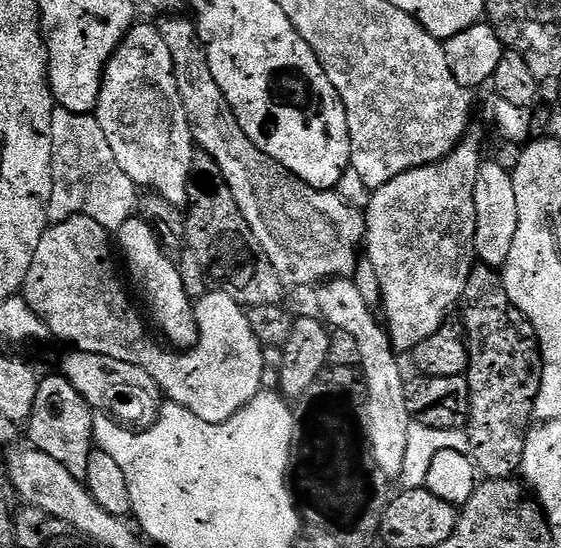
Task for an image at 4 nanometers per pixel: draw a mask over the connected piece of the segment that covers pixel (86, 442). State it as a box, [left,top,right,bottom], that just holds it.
[28,374,95,481]

